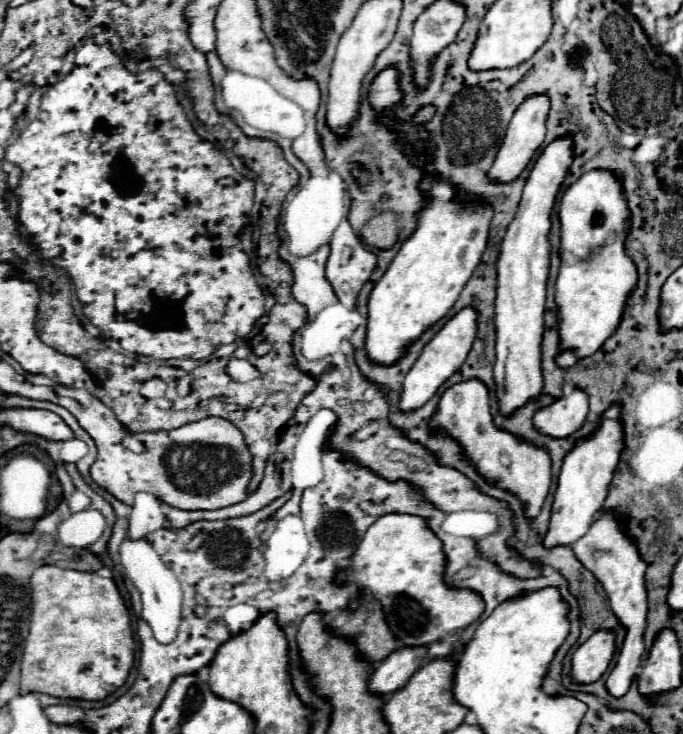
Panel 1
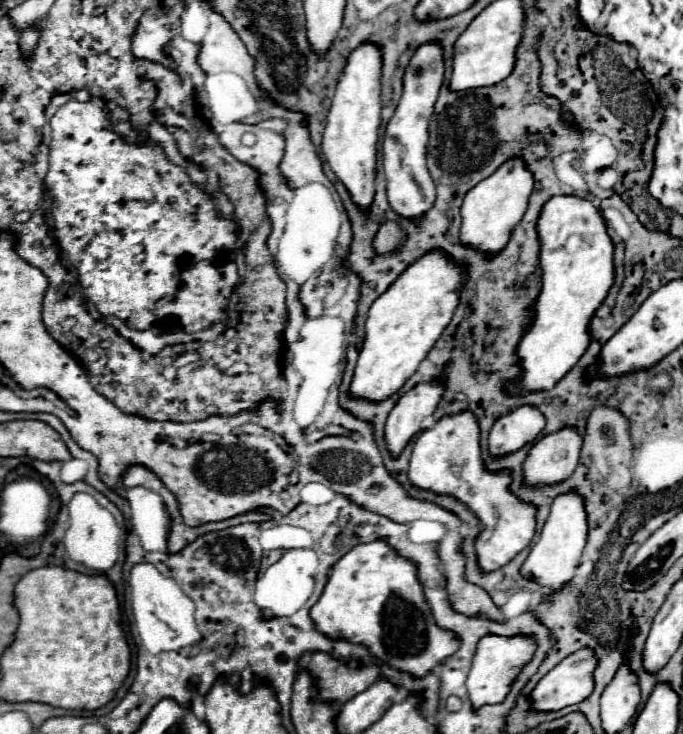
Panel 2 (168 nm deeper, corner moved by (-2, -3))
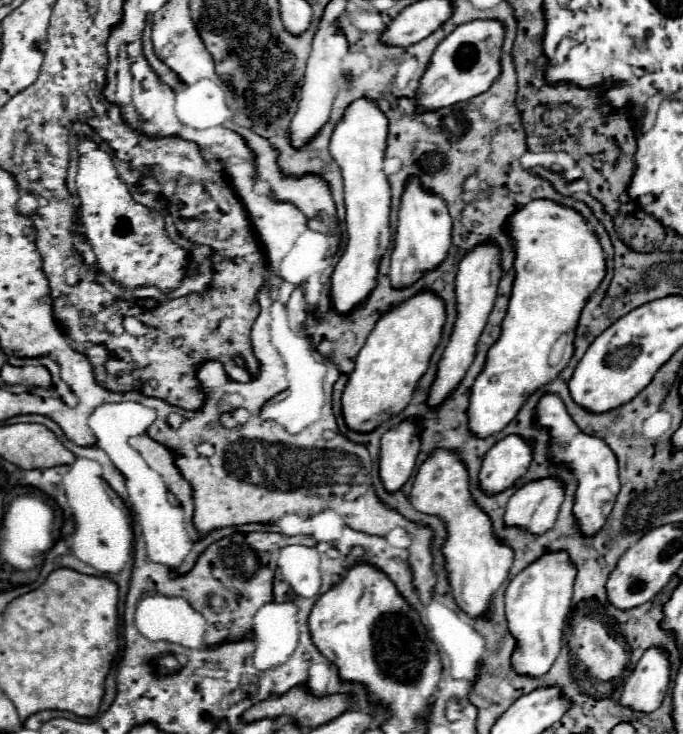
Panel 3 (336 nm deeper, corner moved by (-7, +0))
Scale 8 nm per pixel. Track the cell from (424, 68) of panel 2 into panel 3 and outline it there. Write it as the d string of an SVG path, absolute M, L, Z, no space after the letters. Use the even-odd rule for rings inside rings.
M411 175L401 195L395 249L391 255L389 277L393 287L407 287L415 283L427 269L437 267L447 257L447 251L451 247L451 225L453 221L447 211L447 205L443 203L443 197L435 195L433 191L427 191L423 183L419 183L419 177Z

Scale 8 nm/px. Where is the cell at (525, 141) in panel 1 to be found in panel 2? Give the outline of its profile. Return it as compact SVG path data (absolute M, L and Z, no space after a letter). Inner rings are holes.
M518 158L502 164L490 178L482 180L474 186L462 204L462 228L460 228L460 242L472 246L486 254L486 260L496 258L508 244L514 226L522 220L528 196L532 192L534 180L530 178L530 170L518 162Z

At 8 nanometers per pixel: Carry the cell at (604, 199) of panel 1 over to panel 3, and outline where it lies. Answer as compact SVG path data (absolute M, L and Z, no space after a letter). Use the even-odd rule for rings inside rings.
M535 199L517 211L509 219L511 237L517 245L517 259L515 259L515 281L513 293L509 299L509 311L503 319L503 331L499 341L489 349L487 363L481 375L475 379L471 389L471 405L469 405L469 429L477 437L489 437L499 433L521 409L531 393L547 385L549 381L557 379L559 373L569 365L571 355L575 351L575 331L577 321L581 317L581 309L585 307L587 299L595 293L607 273L607 261L603 247L589 229L587 219L573 207L561 205L551 199ZM557 353L557 365L551 365L551 355Z

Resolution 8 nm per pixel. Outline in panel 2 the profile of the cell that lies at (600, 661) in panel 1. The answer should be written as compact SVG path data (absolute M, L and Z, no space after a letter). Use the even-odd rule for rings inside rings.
M582 648L582 650L574 652L574 654L570 654L568 658L564 658L530 692L530 710L534 710L534 712L556 712L556 710L562 710L566 706L578 704L584 698L588 698L590 692L594 690L592 672L594 672L596 664L598 662L596 662L594 652L590 648Z

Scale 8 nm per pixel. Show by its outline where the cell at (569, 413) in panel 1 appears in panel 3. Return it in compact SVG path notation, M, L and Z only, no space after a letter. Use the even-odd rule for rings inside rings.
M557 477L533 479L519 487L507 503L505 523L519 525L531 533L547 531L565 499L565 487Z

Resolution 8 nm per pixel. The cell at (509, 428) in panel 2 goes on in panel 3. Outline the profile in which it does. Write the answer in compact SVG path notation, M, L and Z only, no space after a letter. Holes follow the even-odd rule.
M507 435L497 441L485 455L479 473L481 487L487 493L501 493L525 475L533 459L535 443L519 435Z

